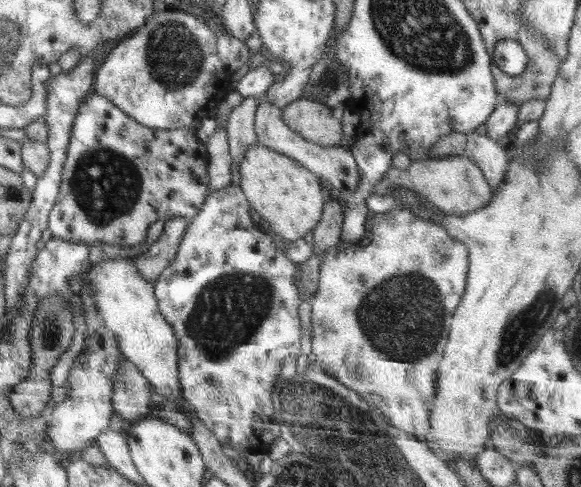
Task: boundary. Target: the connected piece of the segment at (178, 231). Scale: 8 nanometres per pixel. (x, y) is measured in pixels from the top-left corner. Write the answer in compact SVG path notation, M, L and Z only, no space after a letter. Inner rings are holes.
M172 217L165 221L165 228L158 240L148 245L148 252L128 258L133 261L138 273L149 282L156 278L171 264L179 249L190 219L187 217Z

